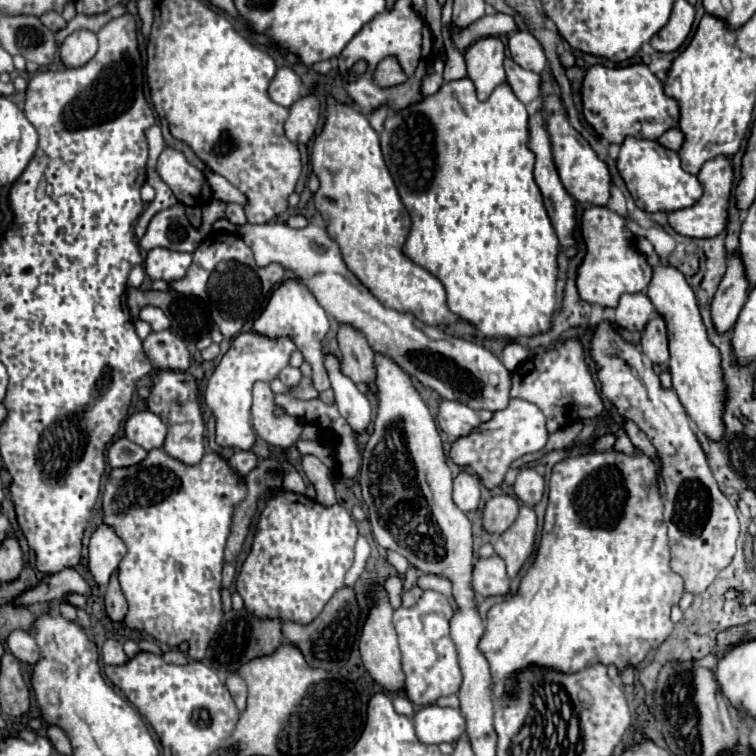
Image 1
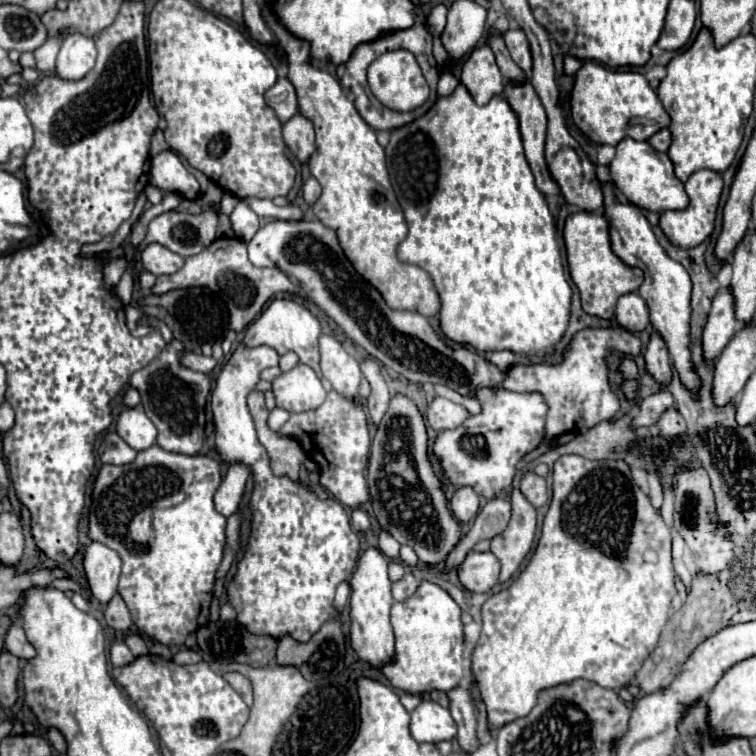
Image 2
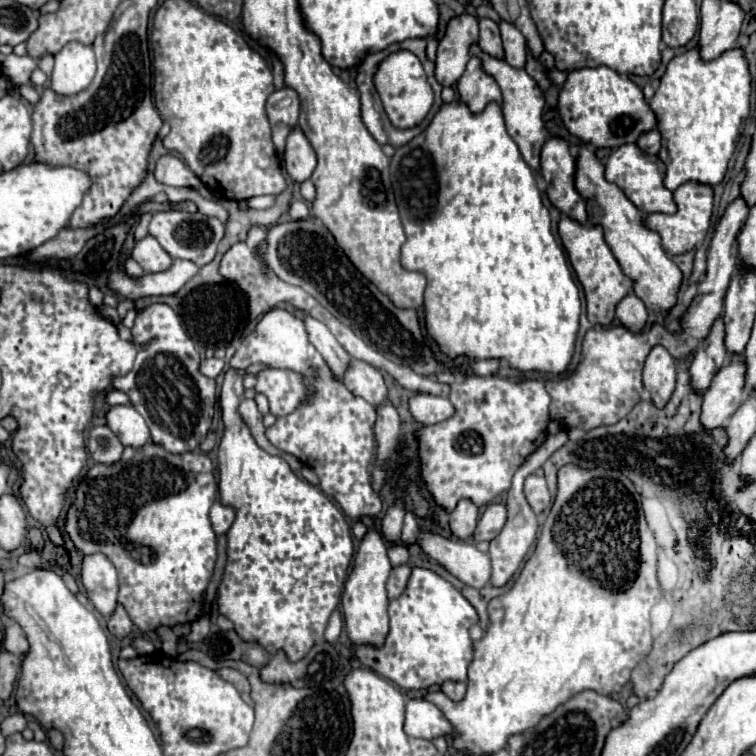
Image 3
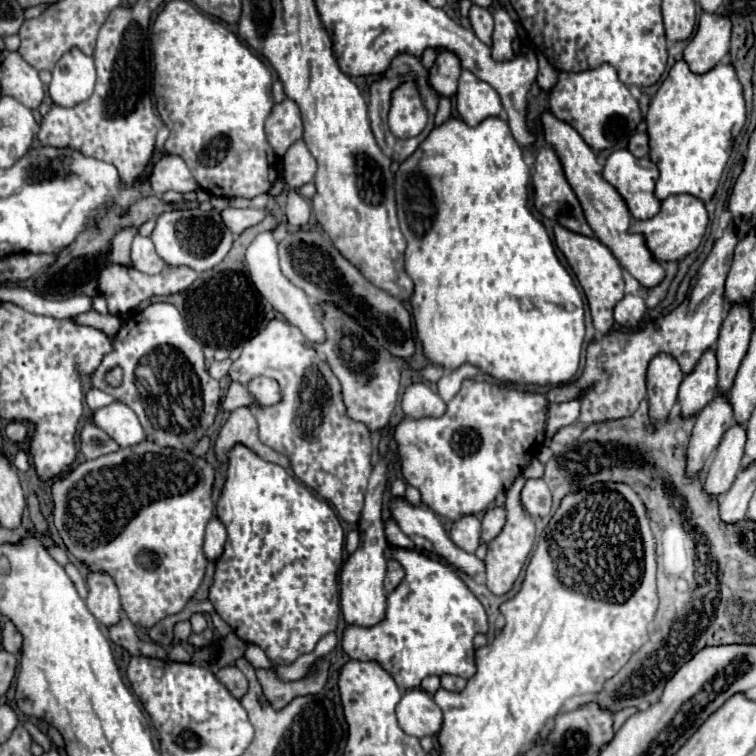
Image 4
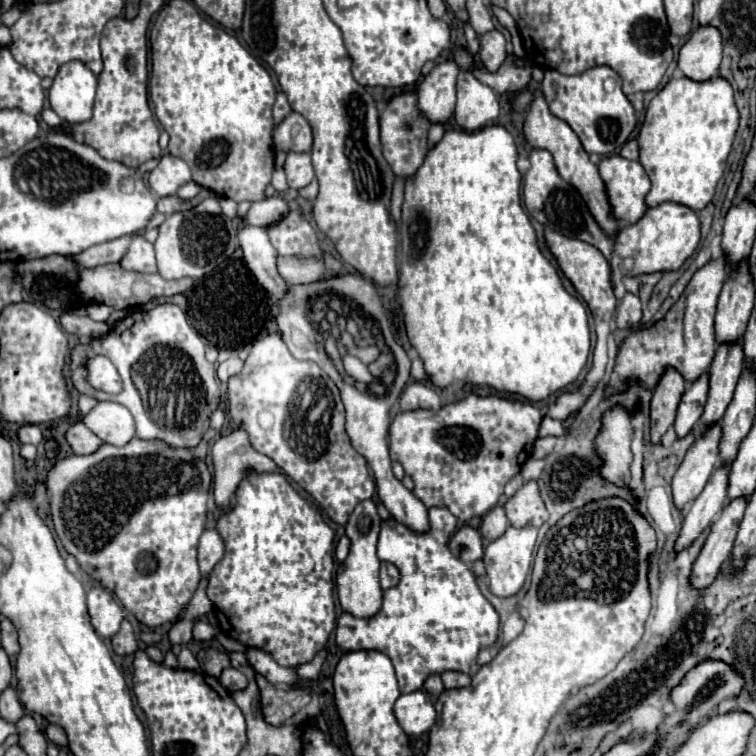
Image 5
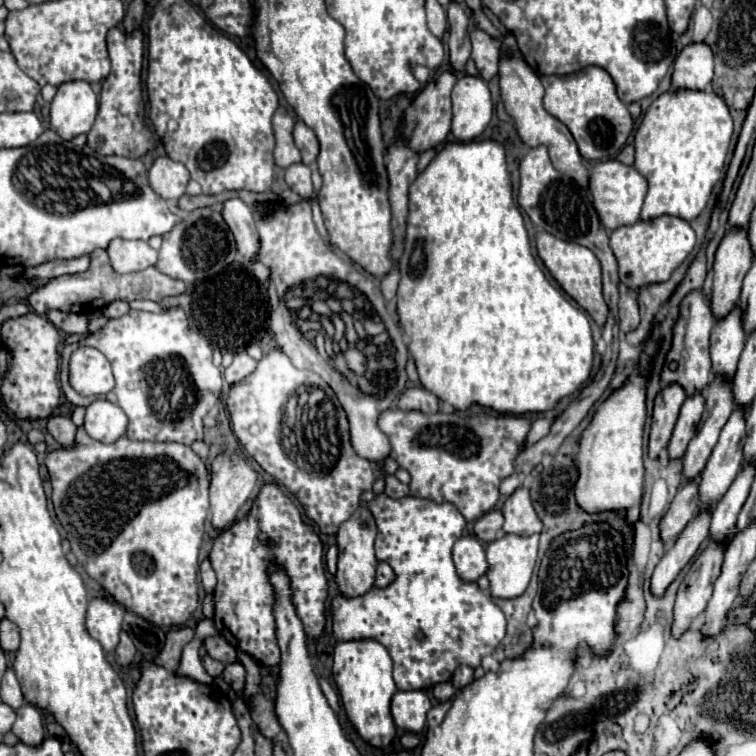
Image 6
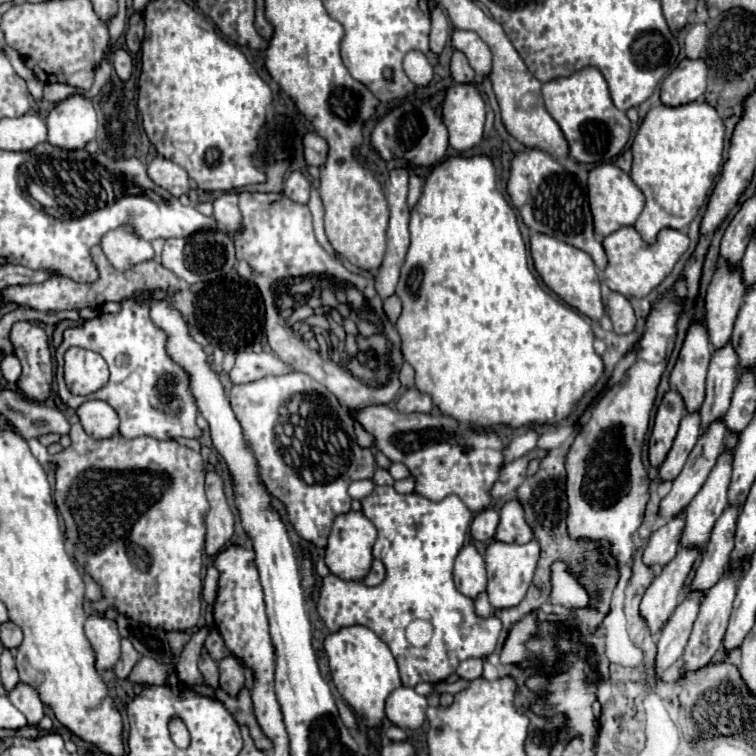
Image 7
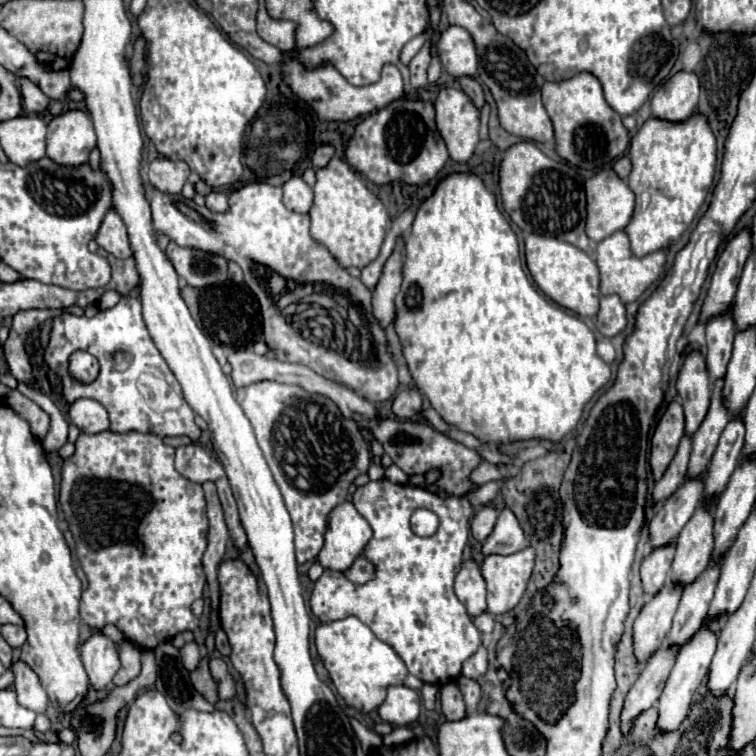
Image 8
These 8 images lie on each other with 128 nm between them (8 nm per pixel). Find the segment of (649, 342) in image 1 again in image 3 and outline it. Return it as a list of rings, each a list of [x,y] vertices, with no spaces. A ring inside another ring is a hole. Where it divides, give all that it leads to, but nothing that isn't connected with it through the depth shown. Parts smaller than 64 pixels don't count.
[[[654,346],[644,364],[644,388],[650,392],[652,402],[662,408],[676,384],[676,360],[664,346]]]

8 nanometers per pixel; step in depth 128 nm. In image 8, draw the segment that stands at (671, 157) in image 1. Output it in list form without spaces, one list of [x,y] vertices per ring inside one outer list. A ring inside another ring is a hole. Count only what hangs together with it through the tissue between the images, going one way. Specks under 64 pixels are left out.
[[[600,170],[596,172],[590,180],[586,180],[586,208],[588,208],[588,218],[586,218],[586,234],[590,240],[600,242],[614,234],[616,230],[622,230],[628,226],[632,220],[634,212],[634,192],[630,186],[616,176],[614,170]]]

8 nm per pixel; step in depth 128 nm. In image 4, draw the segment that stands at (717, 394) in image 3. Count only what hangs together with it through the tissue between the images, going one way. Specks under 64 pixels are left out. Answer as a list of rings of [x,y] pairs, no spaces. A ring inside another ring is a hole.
[[[720,392],[712,402],[708,402],[696,416],[694,432],[688,446],[688,474],[700,472],[712,450],[718,446],[724,432],[736,424],[728,392]]]

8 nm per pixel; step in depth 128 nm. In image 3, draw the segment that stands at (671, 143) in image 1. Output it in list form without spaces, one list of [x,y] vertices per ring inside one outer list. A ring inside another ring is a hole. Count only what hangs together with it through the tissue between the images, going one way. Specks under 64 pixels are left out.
[[[652,130],[652,132],[646,132],[640,136],[640,140],[636,142],[646,154],[658,154],[660,152],[660,132],[658,130]]]

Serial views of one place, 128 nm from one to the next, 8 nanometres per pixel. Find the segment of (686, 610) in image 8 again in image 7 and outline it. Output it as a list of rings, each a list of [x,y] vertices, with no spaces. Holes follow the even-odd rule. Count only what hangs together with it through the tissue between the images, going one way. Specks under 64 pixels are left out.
[[[728,506],[720,520],[716,520],[716,528],[712,528],[712,540],[708,540],[708,548],[702,554],[702,564],[696,570],[696,578],[690,590],[706,592],[712,588],[722,576],[726,564],[730,562],[730,552],[734,548],[734,532],[736,518],[740,514],[740,506]]]

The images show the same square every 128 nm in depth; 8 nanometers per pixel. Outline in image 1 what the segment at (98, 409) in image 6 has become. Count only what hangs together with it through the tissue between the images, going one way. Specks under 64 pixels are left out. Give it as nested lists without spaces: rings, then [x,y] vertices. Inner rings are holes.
[[[150,410],[144,412],[136,412],[126,420],[124,426],[124,436],[132,442],[136,442],[138,446],[142,446],[144,450],[154,450],[154,448],[162,448],[164,446],[164,438],[166,438],[166,424],[160,420],[160,416],[156,416]]]

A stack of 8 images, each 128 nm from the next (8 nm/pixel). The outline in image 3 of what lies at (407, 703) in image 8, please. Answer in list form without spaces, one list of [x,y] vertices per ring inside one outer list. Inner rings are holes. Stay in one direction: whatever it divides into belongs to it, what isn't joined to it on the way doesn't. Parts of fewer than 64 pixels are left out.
[[[410,698],[406,704],[404,732],[414,738],[432,740],[438,736],[450,736],[454,728],[432,702],[426,702],[422,698]]]

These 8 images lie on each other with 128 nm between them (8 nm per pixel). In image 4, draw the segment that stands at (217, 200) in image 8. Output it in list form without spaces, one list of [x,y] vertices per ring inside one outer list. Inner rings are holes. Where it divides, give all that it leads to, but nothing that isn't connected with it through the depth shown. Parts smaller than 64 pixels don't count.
[[[272,232],[258,234],[254,238],[254,242],[248,246],[248,250],[246,250],[246,268],[250,272],[250,278],[252,278],[254,286],[256,286],[256,290],[262,294],[262,298],[268,300],[274,306],[274,310],[278,310],[290,324],[298,326],[302,330],[302,334],[306,336],[308,342],[314,342],[314,344],[326,342],[326,332],[324,332],[322,320],[314,312],[312,302],[308,300],[308,296],[300,288],[296,288],[280,272],[280,266],[278,266],[278,244],[276,244]]]

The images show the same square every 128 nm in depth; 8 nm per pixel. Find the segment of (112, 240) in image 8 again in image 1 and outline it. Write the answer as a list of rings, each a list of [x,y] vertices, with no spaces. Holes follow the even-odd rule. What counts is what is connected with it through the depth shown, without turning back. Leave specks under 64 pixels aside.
[[[154,248],[146,254],[146,274],[150,280],[174,282],[186,276],[192,262],[190,252],[172,252],[166,248]]]

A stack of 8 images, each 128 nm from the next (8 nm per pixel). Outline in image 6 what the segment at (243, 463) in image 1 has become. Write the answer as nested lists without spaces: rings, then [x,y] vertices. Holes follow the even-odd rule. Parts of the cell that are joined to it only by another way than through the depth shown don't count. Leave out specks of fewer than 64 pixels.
[[[208,556],[200,564],[200,580],[202,580],[202,586],[204,586],[206,592],[214,590],[214,586],[216,586],[216,574],[214,574],[214,570],[210,566],[210,558]]]

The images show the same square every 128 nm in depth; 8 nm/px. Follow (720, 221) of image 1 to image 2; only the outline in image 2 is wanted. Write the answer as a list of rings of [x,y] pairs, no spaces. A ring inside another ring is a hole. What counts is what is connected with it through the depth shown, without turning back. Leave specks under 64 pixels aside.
[[[700,170],[700,172],[694,172],[688,178],[688,182],[686,182],[686,192],[690,196],[688,208],[684,208],[680,212],[664,212],[664,214],[660,214],[660,228],[670,238],[672,244],[676,244],[680,248],[692,248],[692,246],[698,246],[700,242],[704,242],[714,232],[716,210],[718,210],[722,188],[724,188],[724,180],[722,180],[720,172]]]

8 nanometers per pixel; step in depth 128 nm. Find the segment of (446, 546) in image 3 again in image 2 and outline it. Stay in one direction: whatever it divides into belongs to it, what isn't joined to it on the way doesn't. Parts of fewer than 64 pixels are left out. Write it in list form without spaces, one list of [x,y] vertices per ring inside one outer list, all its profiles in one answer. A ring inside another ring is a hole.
[[[468,552],[462,566],[456,568],[460,582],[470,592],[490,592],[492,586],[498,584],[500,562],[492,552]]]

